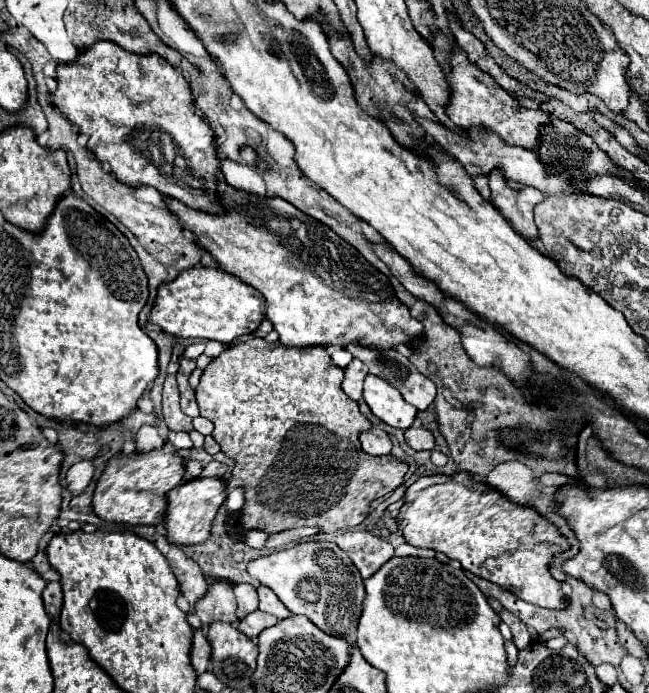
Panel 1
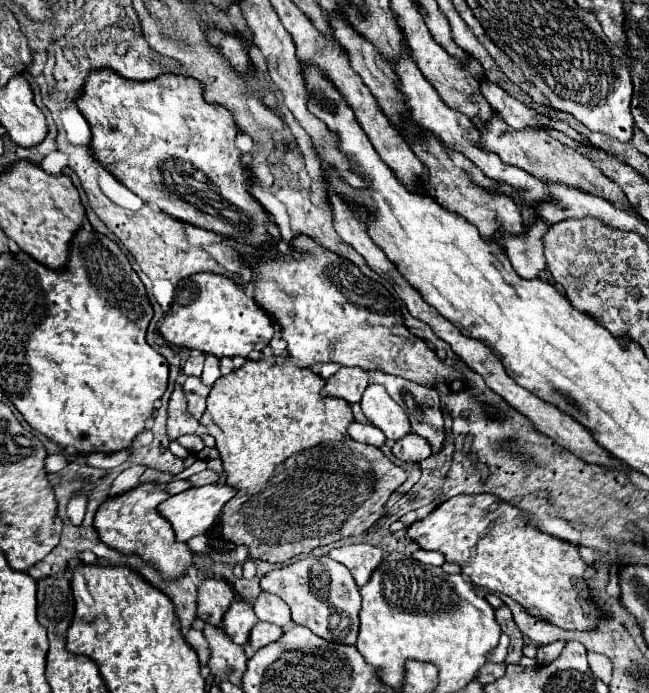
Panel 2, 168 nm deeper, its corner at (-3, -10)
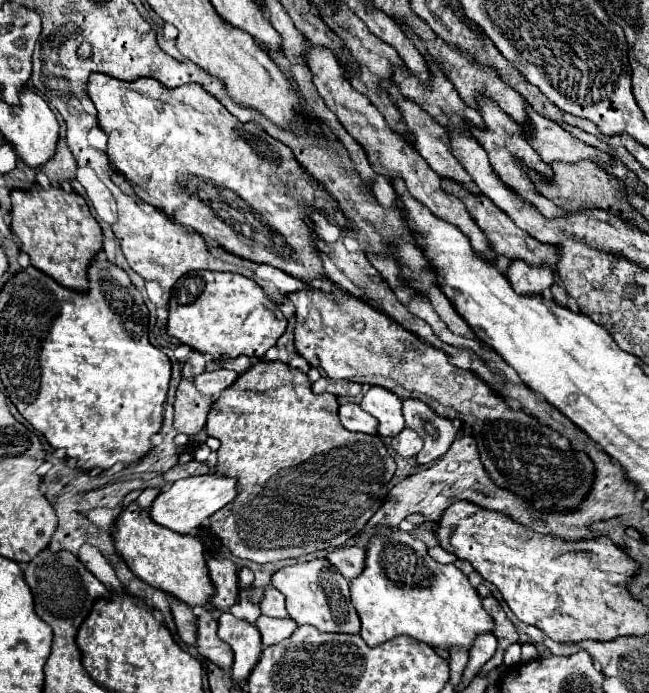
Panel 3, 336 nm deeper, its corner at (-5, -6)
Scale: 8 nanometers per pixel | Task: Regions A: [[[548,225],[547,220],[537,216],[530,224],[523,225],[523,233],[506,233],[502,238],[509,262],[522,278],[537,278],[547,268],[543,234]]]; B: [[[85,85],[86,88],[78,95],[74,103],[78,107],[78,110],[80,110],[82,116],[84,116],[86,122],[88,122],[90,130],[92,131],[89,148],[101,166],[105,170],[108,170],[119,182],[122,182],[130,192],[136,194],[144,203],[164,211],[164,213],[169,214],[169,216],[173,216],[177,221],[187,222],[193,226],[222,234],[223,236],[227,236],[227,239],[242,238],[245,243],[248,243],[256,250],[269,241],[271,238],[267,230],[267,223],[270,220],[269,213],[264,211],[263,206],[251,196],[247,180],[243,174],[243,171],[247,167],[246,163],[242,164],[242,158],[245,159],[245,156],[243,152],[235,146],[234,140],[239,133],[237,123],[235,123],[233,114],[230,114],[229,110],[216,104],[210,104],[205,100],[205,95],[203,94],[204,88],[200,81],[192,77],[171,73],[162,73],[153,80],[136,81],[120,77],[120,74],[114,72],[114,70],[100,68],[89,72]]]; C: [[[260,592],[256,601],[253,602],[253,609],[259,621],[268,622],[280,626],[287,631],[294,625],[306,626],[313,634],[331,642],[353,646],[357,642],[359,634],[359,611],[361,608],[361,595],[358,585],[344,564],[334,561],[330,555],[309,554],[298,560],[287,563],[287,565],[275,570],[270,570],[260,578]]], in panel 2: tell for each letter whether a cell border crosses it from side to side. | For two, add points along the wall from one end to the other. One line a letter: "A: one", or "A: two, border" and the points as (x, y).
A: one
B: one
C: two, border (263, 592), (268, 591), (277, 595), (288, 606), (291, 619), (295, 624)

